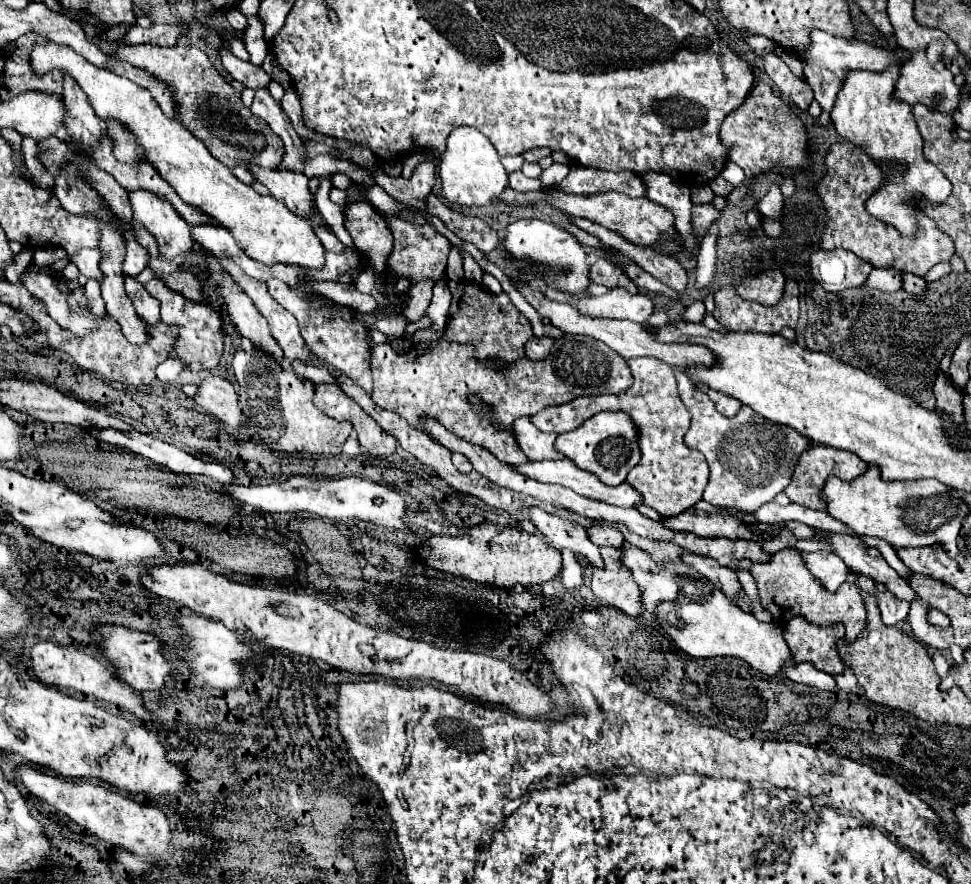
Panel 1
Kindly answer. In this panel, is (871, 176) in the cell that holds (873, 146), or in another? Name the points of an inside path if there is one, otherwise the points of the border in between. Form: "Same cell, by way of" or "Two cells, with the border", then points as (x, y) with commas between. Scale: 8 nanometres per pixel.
Two cells, with the border (839, 139), (848, 141), (862, 152), (865, 152), (867, 157), (884, 173), (883, 182), (873, 194), (870, 194), (865, 203), (868, 216), (873, 216)

